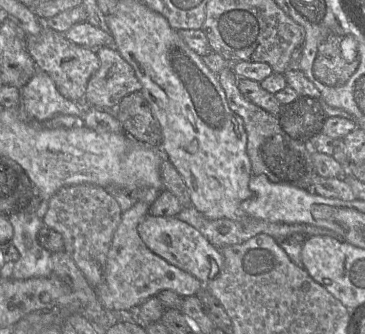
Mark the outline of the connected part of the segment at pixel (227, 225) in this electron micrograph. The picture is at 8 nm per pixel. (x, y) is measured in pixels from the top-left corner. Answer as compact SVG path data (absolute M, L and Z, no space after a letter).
M193 205L183 208L183 210L178 213L176 217L197 229L202 235L204 235L208 239L210 243L212 243L218 249L222 249L229 245L244 243L245 241L251 239L258 234L267 234L276 239L278 242L286 239L294 233L303 234L305 236L305 241L307 238L314 235L327 235L338 240L344 240L339 234L332 230L305 223L287 224L281 222L270 222L256 218L242 218L241 220L220 218L212 220L204 216Z

